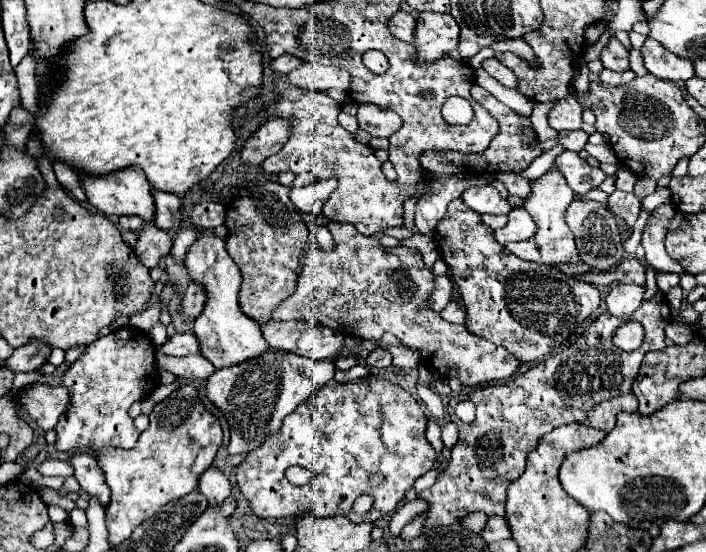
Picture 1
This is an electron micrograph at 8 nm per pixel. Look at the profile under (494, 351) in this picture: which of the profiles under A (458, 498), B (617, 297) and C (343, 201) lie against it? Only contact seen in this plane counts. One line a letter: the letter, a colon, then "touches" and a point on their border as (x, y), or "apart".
A: touches (499, 381)
B: apart
C: touches (353, 226)

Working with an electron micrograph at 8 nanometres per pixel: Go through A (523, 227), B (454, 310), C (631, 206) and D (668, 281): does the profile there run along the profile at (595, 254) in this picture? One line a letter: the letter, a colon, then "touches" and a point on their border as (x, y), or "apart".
A: apart
B: apart
C: touches (609, 210)
D: apart

